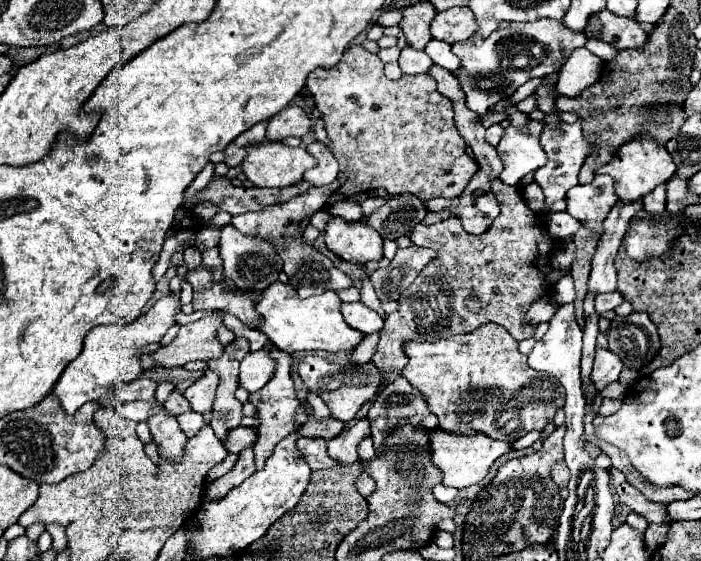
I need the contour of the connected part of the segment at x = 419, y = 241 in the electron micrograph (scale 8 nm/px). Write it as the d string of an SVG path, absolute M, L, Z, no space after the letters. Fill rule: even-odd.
M493 178L491 192L497 196L501 214L481 236L465 232L457 216L449 216L437 224L419 222L413 228L411 242L415 246L435 250L437 256L431 264L427 264L427 268L423 268L403 296L399 296L399 310L389 314L385 320L377 352L371 358L371 362L383 370L385 384L393 382L407 364L407 354L403 352L403 344L407 344L407 340L443 340L455 334L473 332L479 322L495 322L505 326L517 342L533 338L537 324L525 322L527 310L535 300L547 296L561 276L569 274L569 268L551 266L549 256L559 242L547 236L541 216L525 204L523 190ZM471 292L479 294L485 302L481 314L467 310L463 304Z

